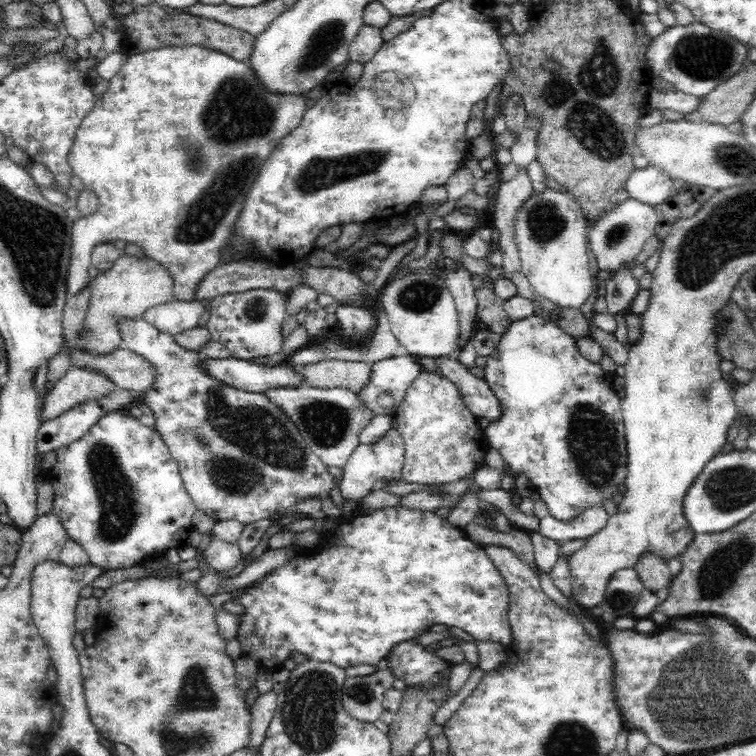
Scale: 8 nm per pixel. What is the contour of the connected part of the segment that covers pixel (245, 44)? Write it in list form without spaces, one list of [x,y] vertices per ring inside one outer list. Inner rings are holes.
[[[156,2],[146,6],[135,5],[132,12],[122,16],[122,21],[123,52],[128,56],[142,54],[150,49],[196,43],[210,50],[222,51],[230,55],[230,58],[236,59],[237,62],[245,62],[250,59],[254,42],[254,37],[248,32],[226,26],[226,24],[204,16],[192,16],[188,13],[169,14]]]

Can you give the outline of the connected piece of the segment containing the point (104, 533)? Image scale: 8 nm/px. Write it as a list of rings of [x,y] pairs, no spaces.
[[[110,410],[98,418],[92,426],[80,438],[71,442],[68,446],[62,447],[56,451],[57,461],[51,469],[55,476],[52,482],[55,490],[55,499],[53,502],[53,511],[58,515],[59,521],[66,529],[68,538],[82,546],[82,549],[88,554],[89,564],[101,569],[126,569],[129,567],[141,566],[154,558],[162,558],[170,549],[179,549],[186,544],[188,533],[194,530],[192,526],[192,516],[196,514],[197,506],[193,503],[183,483],[183,478],[179,473],[177,461],[171,455],[164,439],[150,427],[142,425],[139,418],[125,412]]]

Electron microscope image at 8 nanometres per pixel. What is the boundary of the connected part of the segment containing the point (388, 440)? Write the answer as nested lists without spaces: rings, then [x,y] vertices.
[[[390,426],[382,438],[372,444],[360,442],[346,460],[344,475],[339,484],[341,495],[345,500],[350,498],[352,501],[360,501],[380,482],[401,480],[404,457],[405,444],[396,427]]]

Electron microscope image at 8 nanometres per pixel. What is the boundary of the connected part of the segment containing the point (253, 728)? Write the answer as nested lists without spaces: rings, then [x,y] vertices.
[[[271,690],[266,694],[259,694],[251,707],[251,723],[248,742],[245,744],[247,748],[261,748],[266,728],[274,710],[277,707],[277,694]]]

